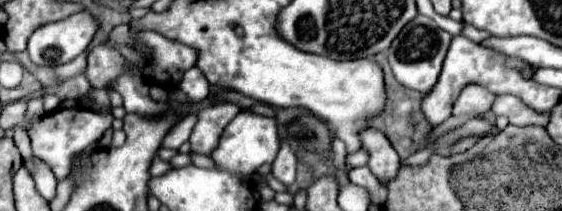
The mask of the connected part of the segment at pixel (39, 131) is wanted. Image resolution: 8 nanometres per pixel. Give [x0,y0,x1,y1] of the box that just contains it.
[27,108,113,182]

